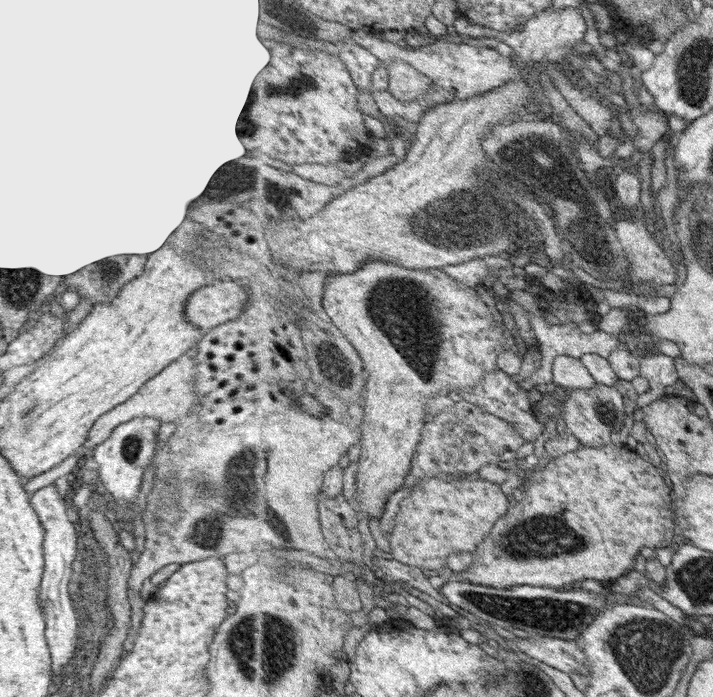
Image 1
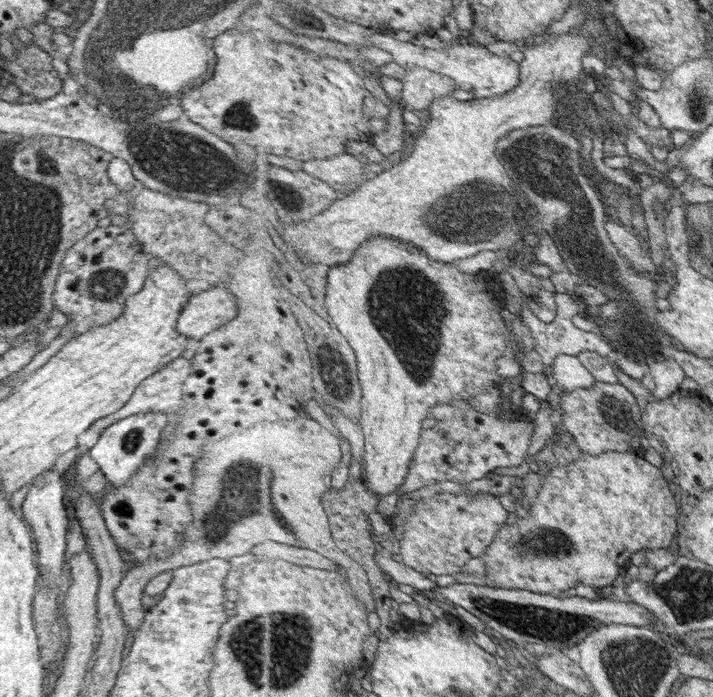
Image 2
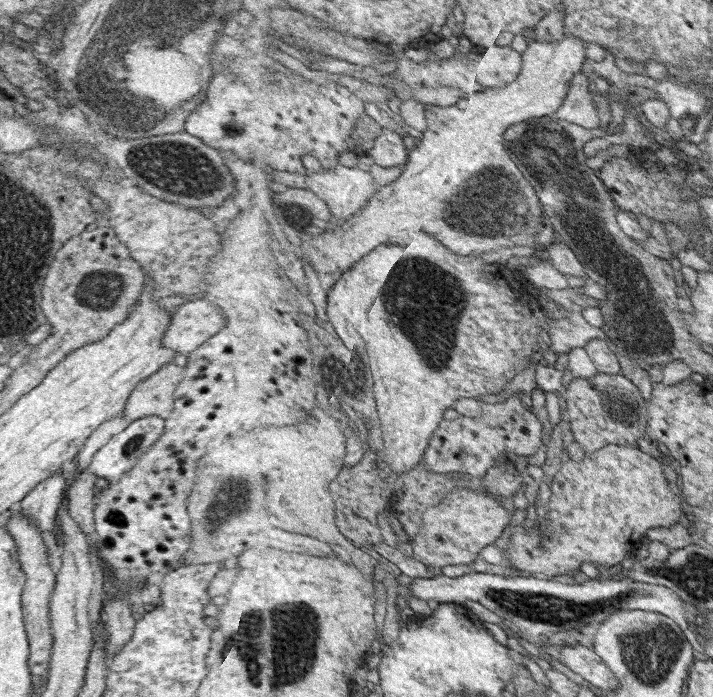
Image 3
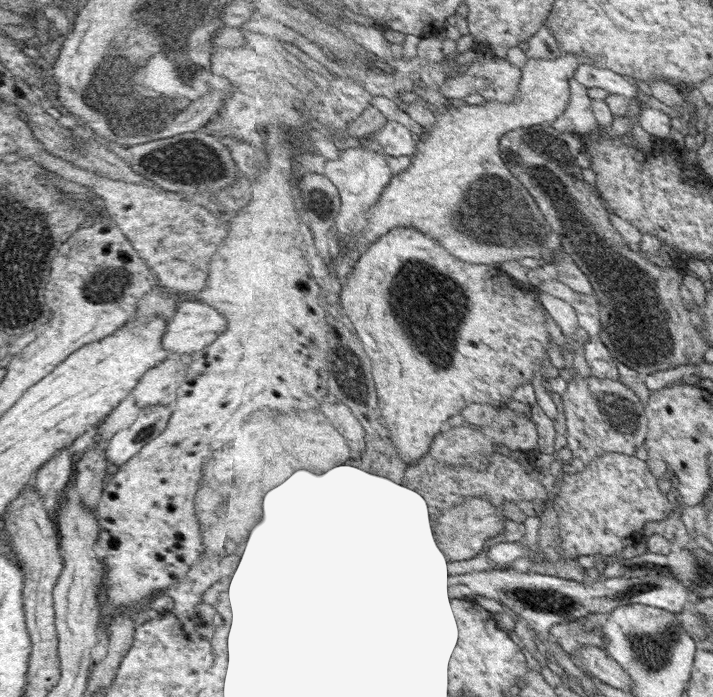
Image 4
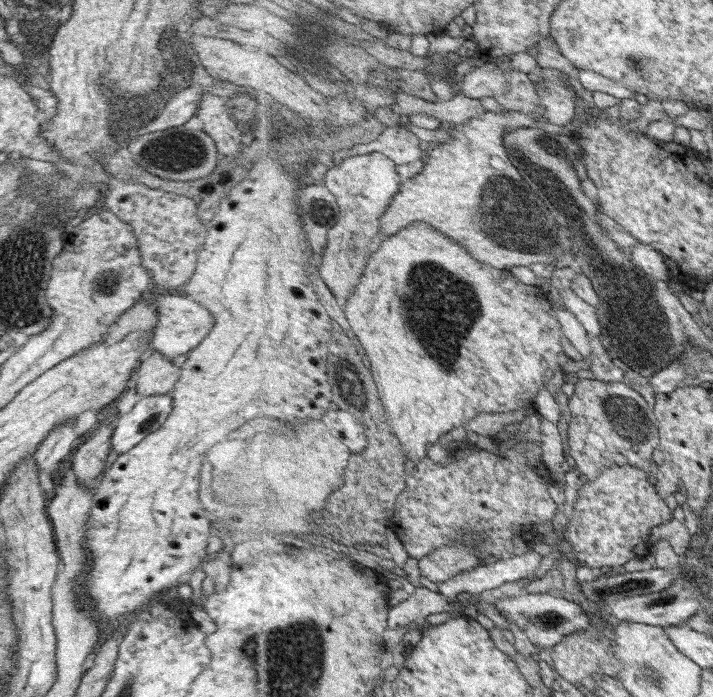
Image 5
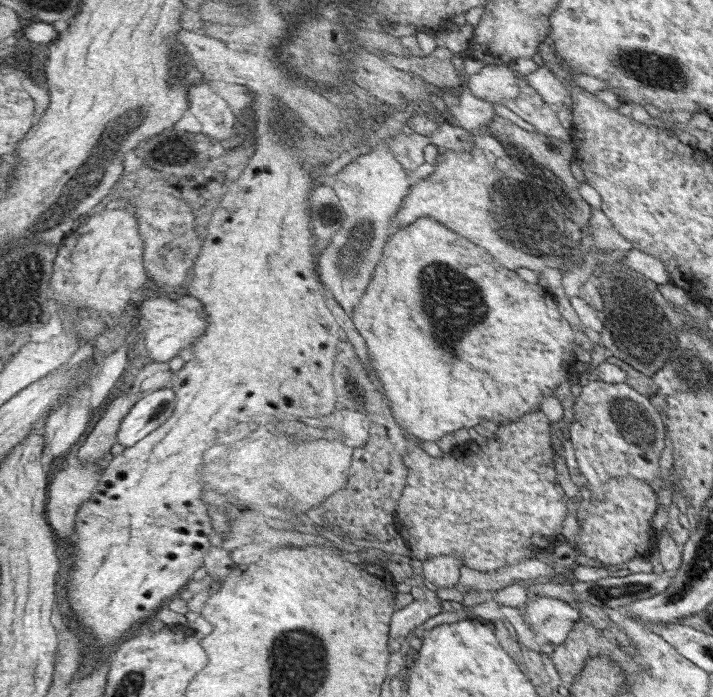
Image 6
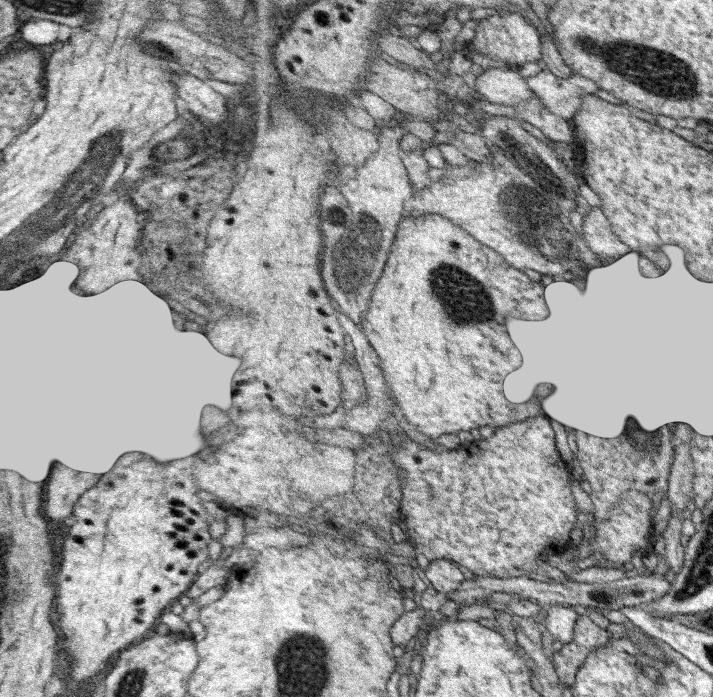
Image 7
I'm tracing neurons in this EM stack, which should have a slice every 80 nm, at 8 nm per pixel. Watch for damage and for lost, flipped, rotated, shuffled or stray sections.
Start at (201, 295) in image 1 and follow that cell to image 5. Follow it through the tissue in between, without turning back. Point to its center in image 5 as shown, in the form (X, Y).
(181, 322)

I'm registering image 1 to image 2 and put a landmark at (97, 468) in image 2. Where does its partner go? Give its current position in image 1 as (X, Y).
(100, 468)

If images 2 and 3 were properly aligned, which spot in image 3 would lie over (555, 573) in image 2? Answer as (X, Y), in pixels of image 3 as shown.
(560, 558)

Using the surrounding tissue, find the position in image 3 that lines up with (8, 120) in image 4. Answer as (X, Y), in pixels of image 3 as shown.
(2, 116)

